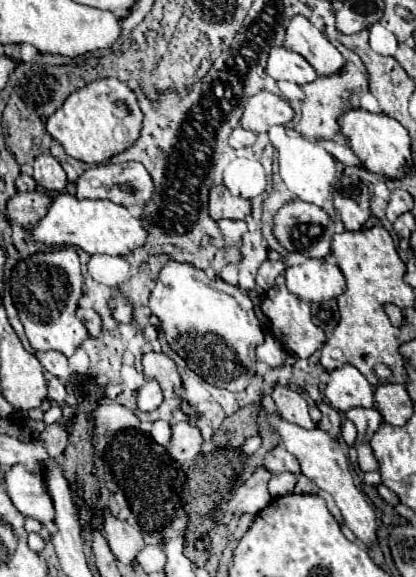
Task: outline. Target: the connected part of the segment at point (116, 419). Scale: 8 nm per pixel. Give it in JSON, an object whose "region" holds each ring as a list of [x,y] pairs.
{"region":[[[113,402],[99,404],[91,416],[93,416],[93,436],[95,438],[107,432],[139,426],[139,418],[131,410],[127,410],[125,406],[113,404]]]}

